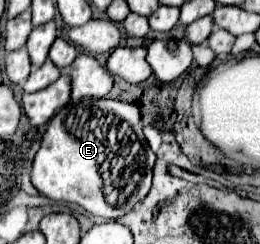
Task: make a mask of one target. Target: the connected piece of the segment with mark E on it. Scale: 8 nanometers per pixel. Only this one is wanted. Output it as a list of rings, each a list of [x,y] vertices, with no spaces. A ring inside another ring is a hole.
[[[79,100],[63,106],[47,124],[47,130],[41,138],[39,152],[35,154],[31,182],[39,190],[39,194],[83,206],[87,212],[95,216],[103,216],[107,220],[121,218],[129,212],[129,206],[147,196],[151,188],[155,154],[151,152],[143,130],[141,130],[141,112],[135,104],[127,104],[121,100]],[[121,142],[139,142],[137,146],[121,146]]]

